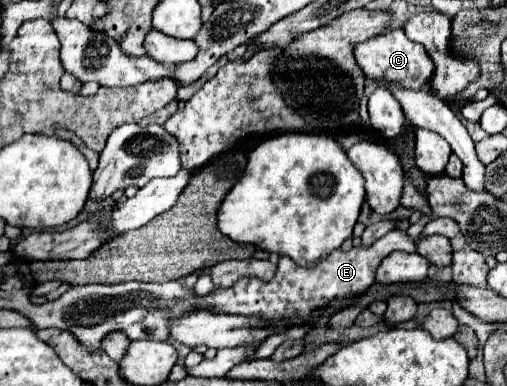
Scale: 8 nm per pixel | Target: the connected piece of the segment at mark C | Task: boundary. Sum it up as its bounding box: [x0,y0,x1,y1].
[355,29,435,89]

